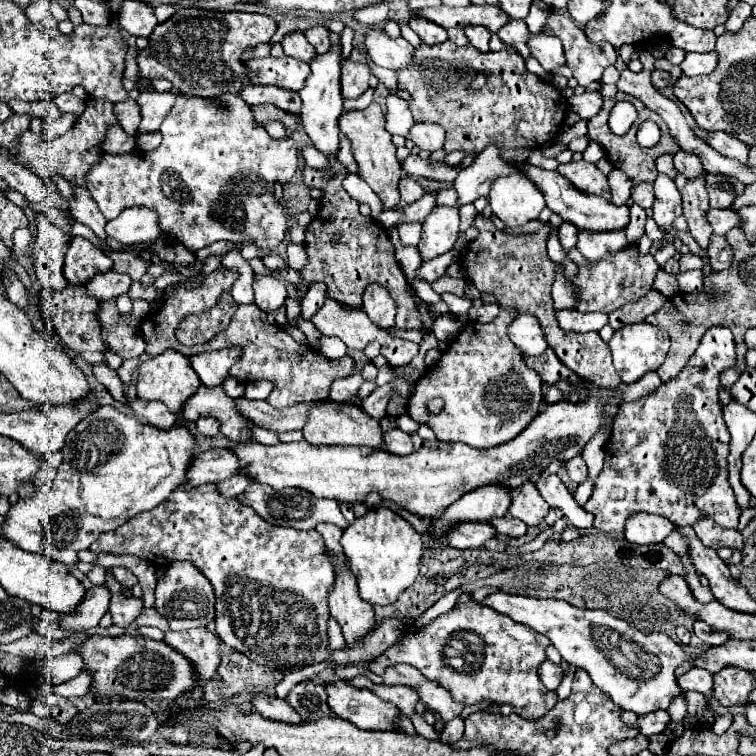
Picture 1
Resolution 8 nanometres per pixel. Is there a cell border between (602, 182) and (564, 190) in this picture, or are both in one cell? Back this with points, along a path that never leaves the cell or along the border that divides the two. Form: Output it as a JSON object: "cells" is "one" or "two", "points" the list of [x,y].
{"cells":"two","points":[[556,170],[560,175],[568,178],[568,181],[571,181],[572,185],[576,186],[576,189],[609,200]]}

